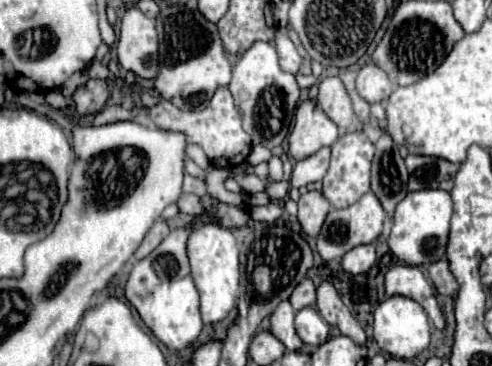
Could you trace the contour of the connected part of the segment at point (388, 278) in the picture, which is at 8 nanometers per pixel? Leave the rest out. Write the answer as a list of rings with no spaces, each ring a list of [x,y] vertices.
[[[394,265],[394,267],[390,267],[388,273],[384,275],[384,285],[386,285],[386,295],[388,297],[404,295],[404,297],[416,299],[424,307],[424,311],[428,313],[428,317],[432,319],[432,323],[438,329],[446,327],[442,311],[436,305],[434,287],[418,267],[410,267],[410,265]]]

